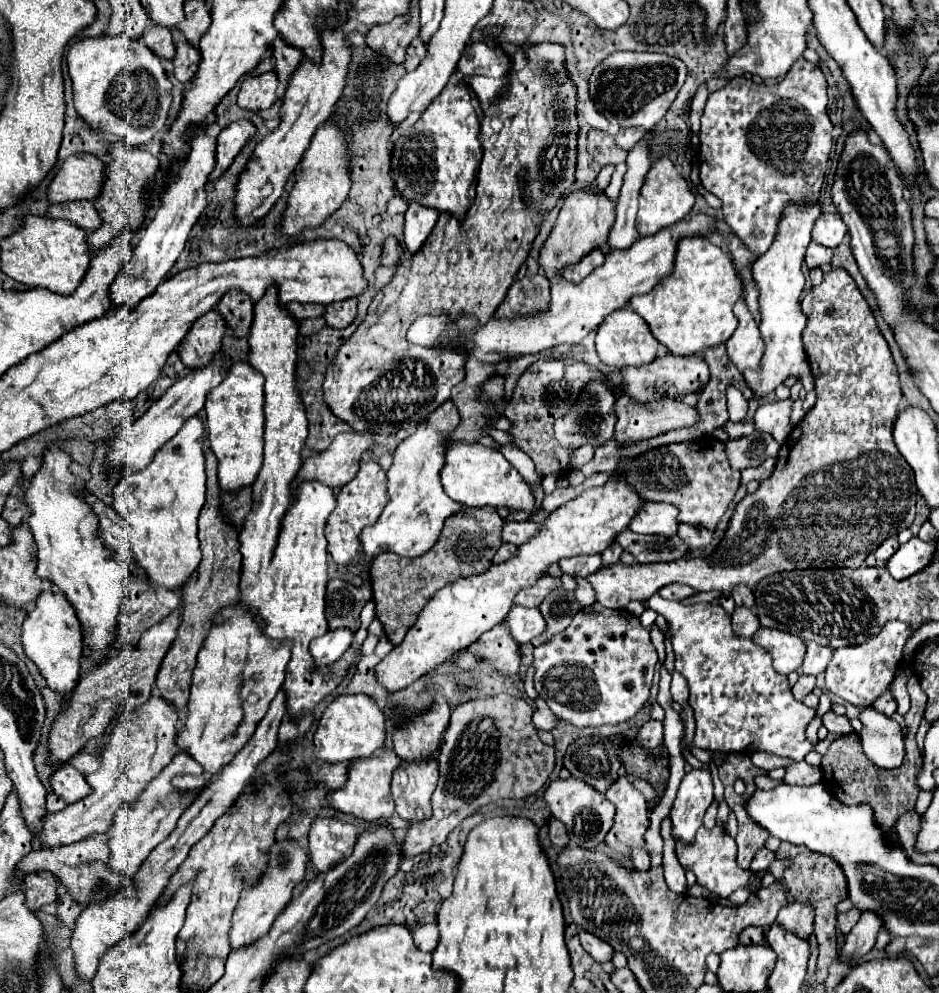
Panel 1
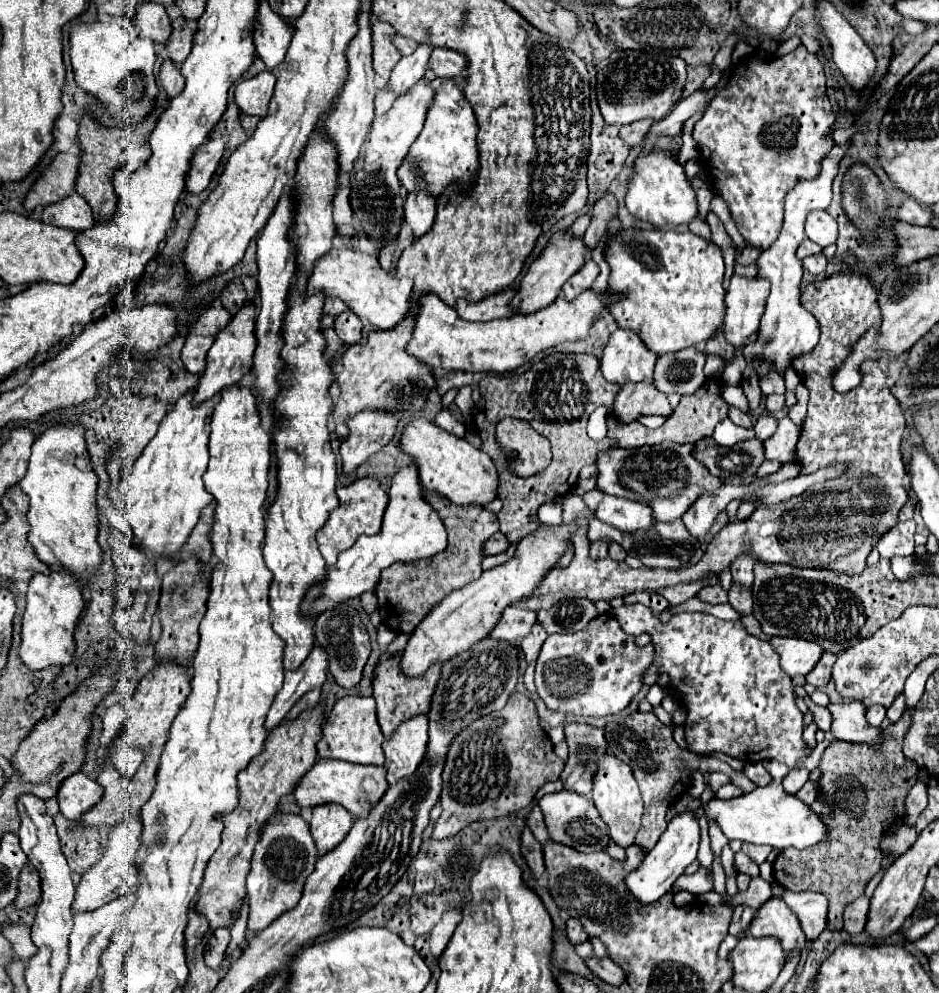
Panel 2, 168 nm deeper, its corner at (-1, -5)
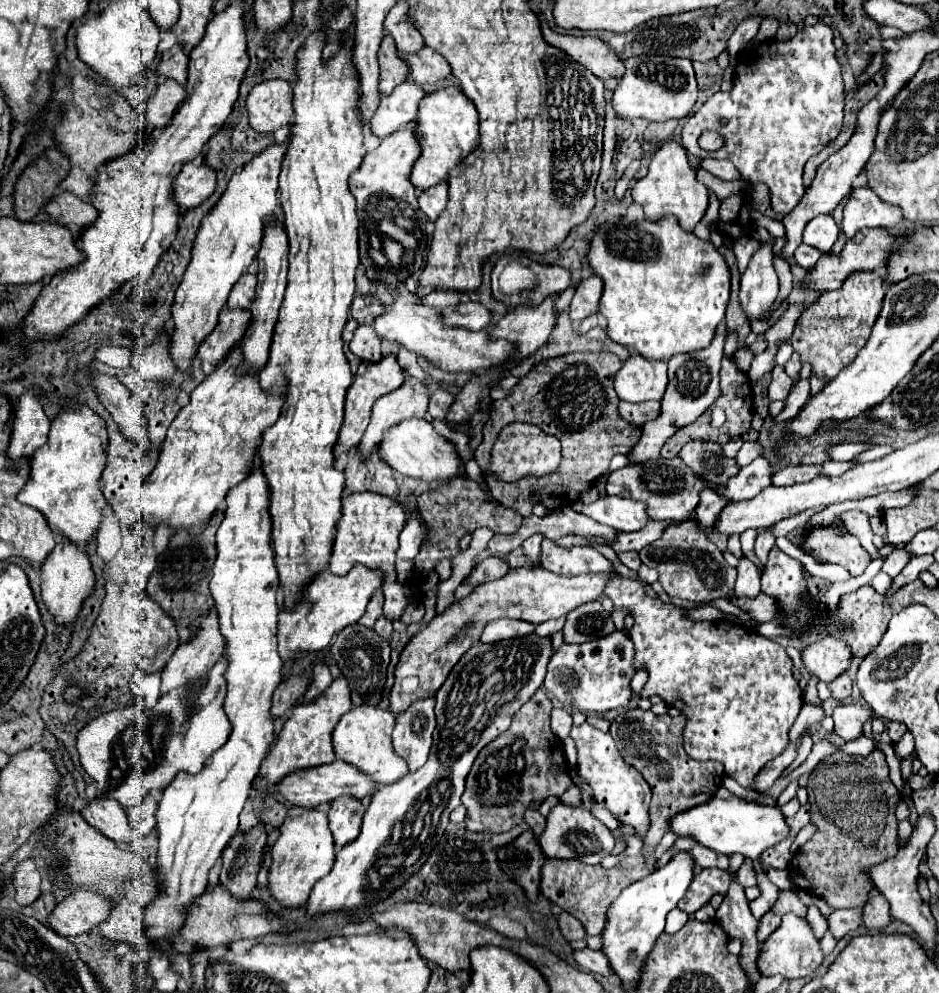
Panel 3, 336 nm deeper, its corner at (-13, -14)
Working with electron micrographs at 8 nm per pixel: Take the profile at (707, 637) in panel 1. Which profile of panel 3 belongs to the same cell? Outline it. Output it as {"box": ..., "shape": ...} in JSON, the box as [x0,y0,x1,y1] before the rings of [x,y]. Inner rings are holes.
{"box":[541,540,803,788],"shape":[[[543,540],[541,550],[543,550],[543,566],[545,566],[549,572],[553,572],[553,574],[563,574],[563,576],[575,576],[575,574],[579,574],[579,572],[611,572],[611,574],[613,574],[611,580],[609,580],[607,586],[605,586],[605,596],[613,600],[613,608],[615,608],[615,610],[627,610],[629,616],[633,616],[635,624],[633,624],[633,628],[629,630],[629,636],[631,636],[631,640],[633,640],[633,644],[635,644],[635,670],[643,668],[643,670],[649,674],[647,684],[645,684],[643,690],[641,690],[641,698],[649,698],[649,696],[657,694],[657,696],[663,698],[663,702],[665,702],[667,706],[677,708],[677,710],[687,718],[687,724],[685,724],[685,728],[683,728],[683,748],[685,748],[685,752],[689,754],[689,758],[691,758],[691,742],[697,742],[697,744],[693,746],[693,754],[695,754],[697,760],[719,760],[719,762],[725,766],[725,774],[727,774],[727,776],[731,776],[733,780],[737,780],[743,788],[751,788],[755,776],[765,768],[765,764],[767,764],[769,760],[777,758],[777,756],[785,750],[785,746],[787,746],[787,742],[789,742],[789,736],[787,736],[787,734],[789,734],[789,728],[791,728],[793,722],[797,720],[797,714],[799,714],[799,710],[801,710],[801,706],[803,706],[803,692],[801,692],[797,680],[793,678],[793,674],[791,674],[793,662],[791,662],[791,658],[787,656],[785,648],[779,646],[779,644],[773,642],[773,640],[767,640],[767,638],[763,638],[763,636],[759,636],[759,634],[755,634],[755,632],[743,628],[743,626],[737,624],[737,622],[729,622],[729,620],[715,620],[715,622],[701,622],[701,620],[699,620],[699,622],[693,622],[689,616],[685,616],[687,610],[689,610],[685,604],[683,604],[683,606],[675,606],[675,604],[665,602],[665,600],[661,600],[661,598],[651,598],[651,596],[647,596],[647,592],[645,592],[645,588],[643,588],[643,584],[641,584],[639,580],[631,580],[631,578],[621,576],[621,574],[615,570],[613,562],[611,562],[609,558],[605,558],[601,552],[597,552],[595,548],[559,548],[553,540]]]}

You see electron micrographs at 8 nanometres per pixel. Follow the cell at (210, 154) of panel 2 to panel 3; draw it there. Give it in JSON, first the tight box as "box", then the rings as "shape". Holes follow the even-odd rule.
{"box":[173,164,215,208],"shape":[[[185,164],[173,182],[173,198],[181,208],[195,208],[207,200],[215,190],[215,172],[201,164]]]}

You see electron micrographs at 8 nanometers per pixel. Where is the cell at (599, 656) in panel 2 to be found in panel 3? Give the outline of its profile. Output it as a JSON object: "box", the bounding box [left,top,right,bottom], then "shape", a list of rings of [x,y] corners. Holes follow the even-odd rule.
{"box":[545,630,635,714],"shape":[[[617,630],[593,642],[561,644],[549,662],[545,690],[565,708],[577,708],[583,714],[605,714],[611,708],[623,708],[631,698],[629,682],[635,674],[633,654],[635,650],[631,638]]]}

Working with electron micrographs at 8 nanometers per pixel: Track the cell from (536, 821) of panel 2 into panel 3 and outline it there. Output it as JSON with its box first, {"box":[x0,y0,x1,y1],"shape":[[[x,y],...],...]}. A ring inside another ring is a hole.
{"box":[525,810,545,836],"shape":[[[527,810],[525,812],[525,822],[529,824],[529,828],[533,830],[535,836],[539,836],[543,832],[543,828],[545,828],[545,818],[537,810]]]}

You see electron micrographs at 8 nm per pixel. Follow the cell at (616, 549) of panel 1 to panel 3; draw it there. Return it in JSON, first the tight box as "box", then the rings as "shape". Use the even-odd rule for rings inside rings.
{"box":[617,552,641,570],"shape":[[[623,552],[623,554],[617,554],[617,558],[631,570],[637,570],[641,566],[641,560],[639,560],[639,554],[637,552]]]}

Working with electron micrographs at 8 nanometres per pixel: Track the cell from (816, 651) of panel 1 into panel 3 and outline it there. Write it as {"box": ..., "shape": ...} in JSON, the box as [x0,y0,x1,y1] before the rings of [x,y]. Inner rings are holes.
{"box":[829,674,851,700],"shape":[[[841,674],[839,678],[835,678],[831,684],[829,684],[829,690],[833,692],[833,698],[835,700],[845,700],[851,696],[851,678],[849,674]]]}

